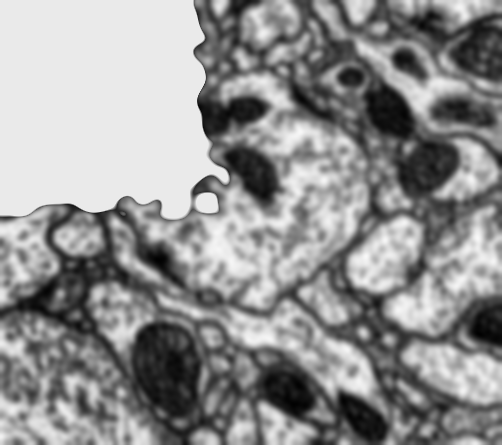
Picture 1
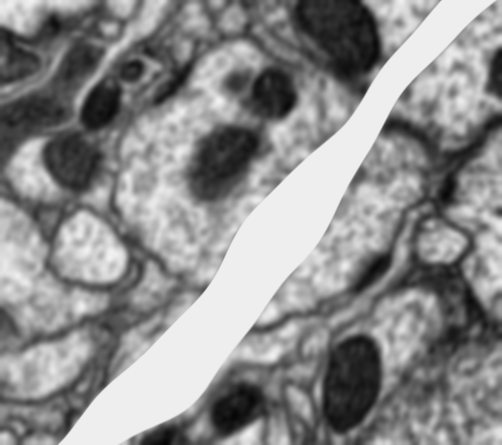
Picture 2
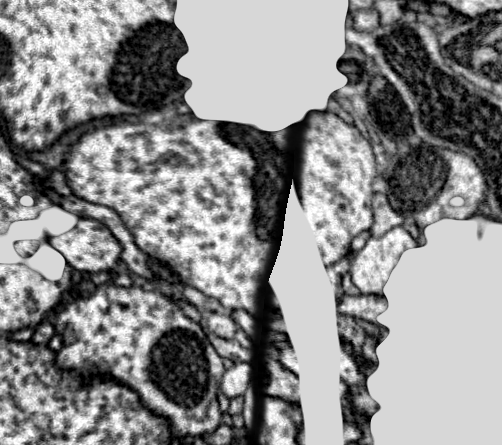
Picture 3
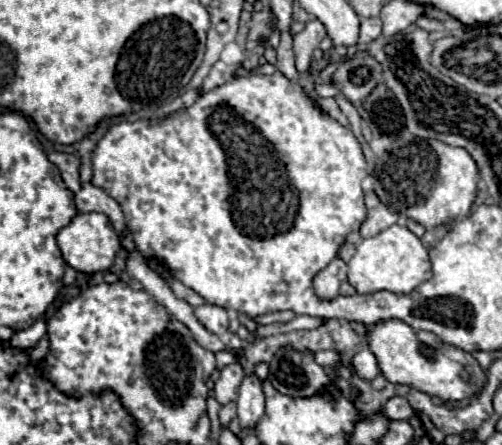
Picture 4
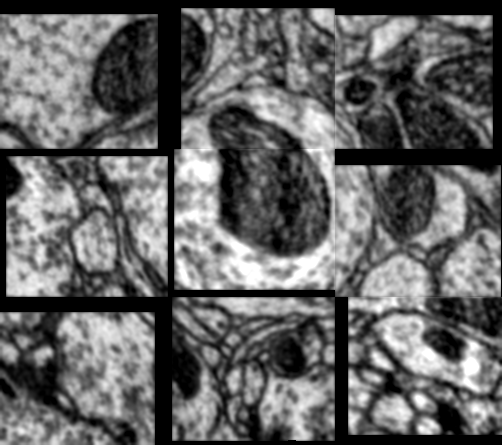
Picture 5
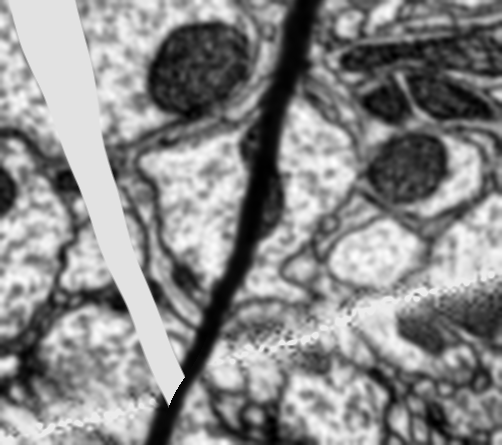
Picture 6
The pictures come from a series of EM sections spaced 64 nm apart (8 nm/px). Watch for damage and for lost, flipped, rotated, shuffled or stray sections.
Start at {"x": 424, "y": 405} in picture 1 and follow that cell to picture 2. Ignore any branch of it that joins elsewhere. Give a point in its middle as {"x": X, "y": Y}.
{"x": 85, "y": 385}

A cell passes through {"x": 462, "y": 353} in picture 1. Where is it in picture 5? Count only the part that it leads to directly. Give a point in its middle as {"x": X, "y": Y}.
{"x": 429, "y": 349}

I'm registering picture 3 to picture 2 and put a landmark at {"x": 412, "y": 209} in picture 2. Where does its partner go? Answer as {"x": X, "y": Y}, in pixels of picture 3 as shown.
{"x": 96, "y": 205}

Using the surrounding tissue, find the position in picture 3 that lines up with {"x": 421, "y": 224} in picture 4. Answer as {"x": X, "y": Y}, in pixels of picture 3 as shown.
{"x": 418, "y": 230}

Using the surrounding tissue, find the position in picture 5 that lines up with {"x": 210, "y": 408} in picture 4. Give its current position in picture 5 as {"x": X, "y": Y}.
{"x": 221, "y": 398}

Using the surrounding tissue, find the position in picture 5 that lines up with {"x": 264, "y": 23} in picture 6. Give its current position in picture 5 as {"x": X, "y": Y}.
{"x": 219, "y": 17}

